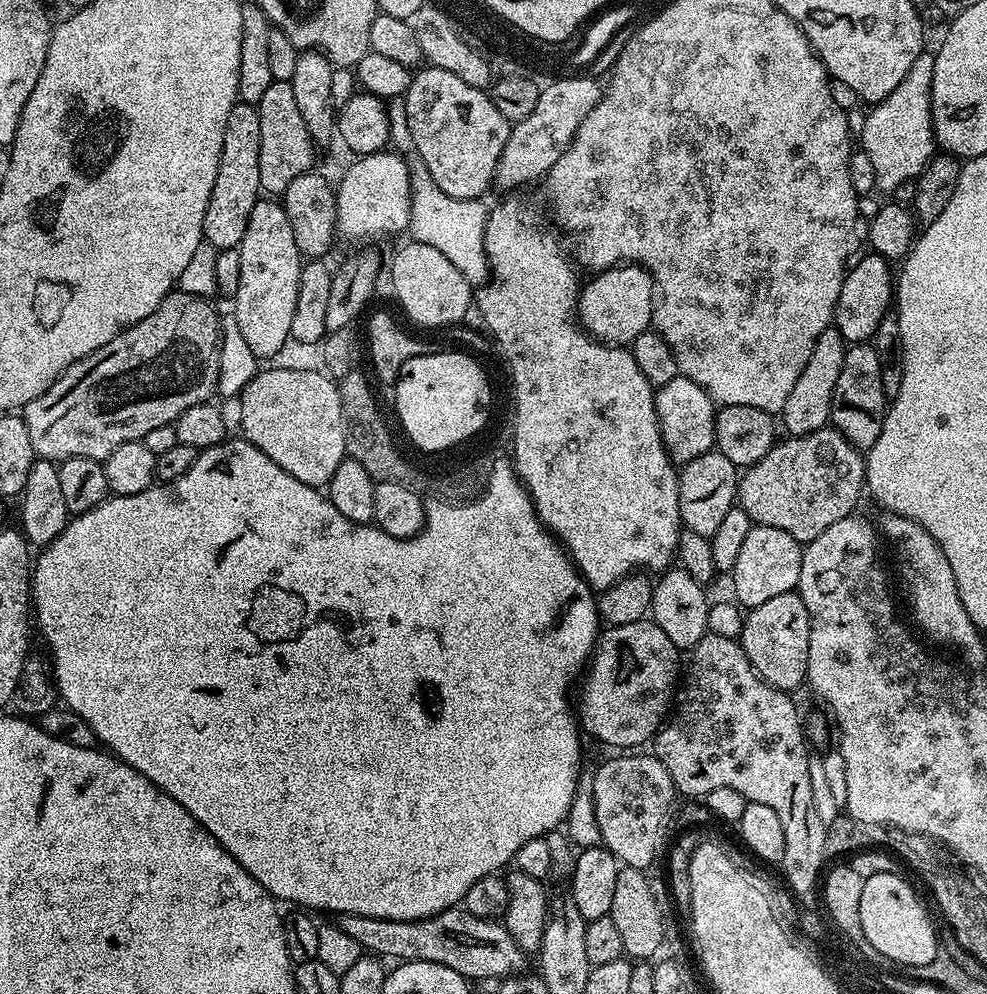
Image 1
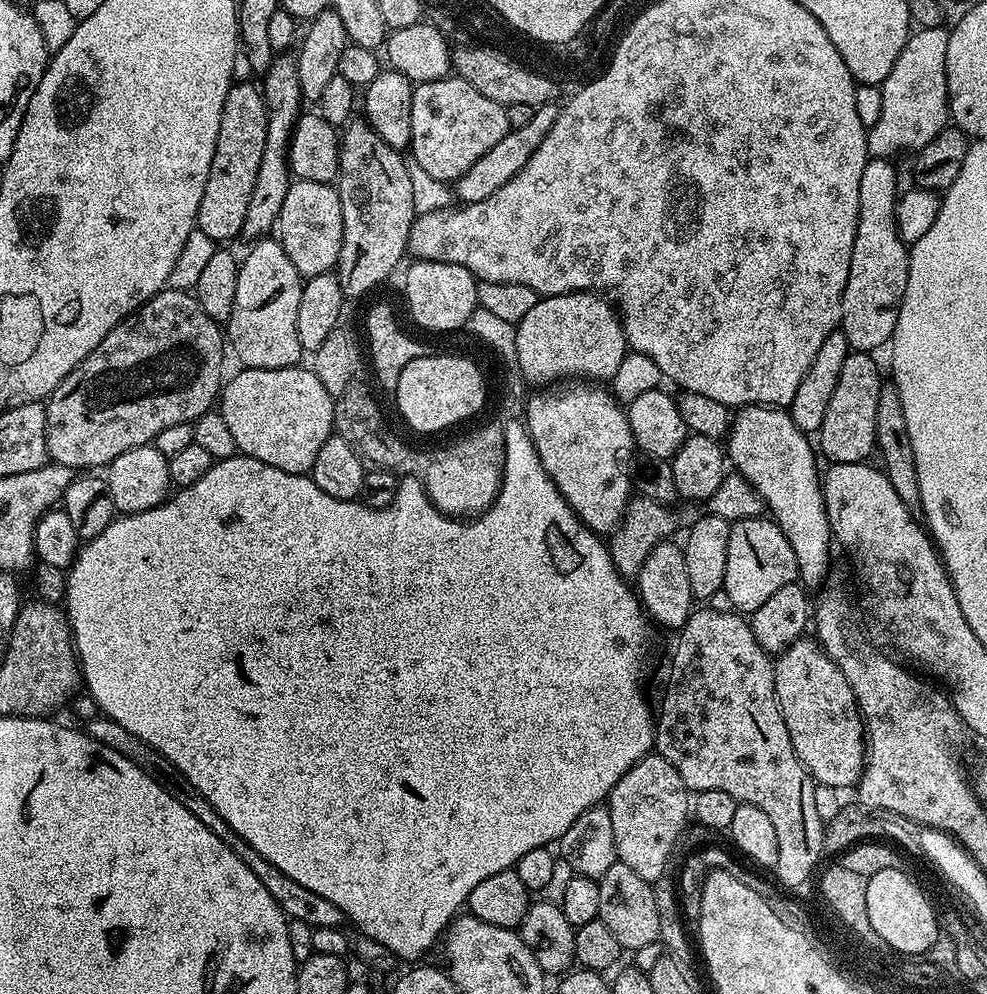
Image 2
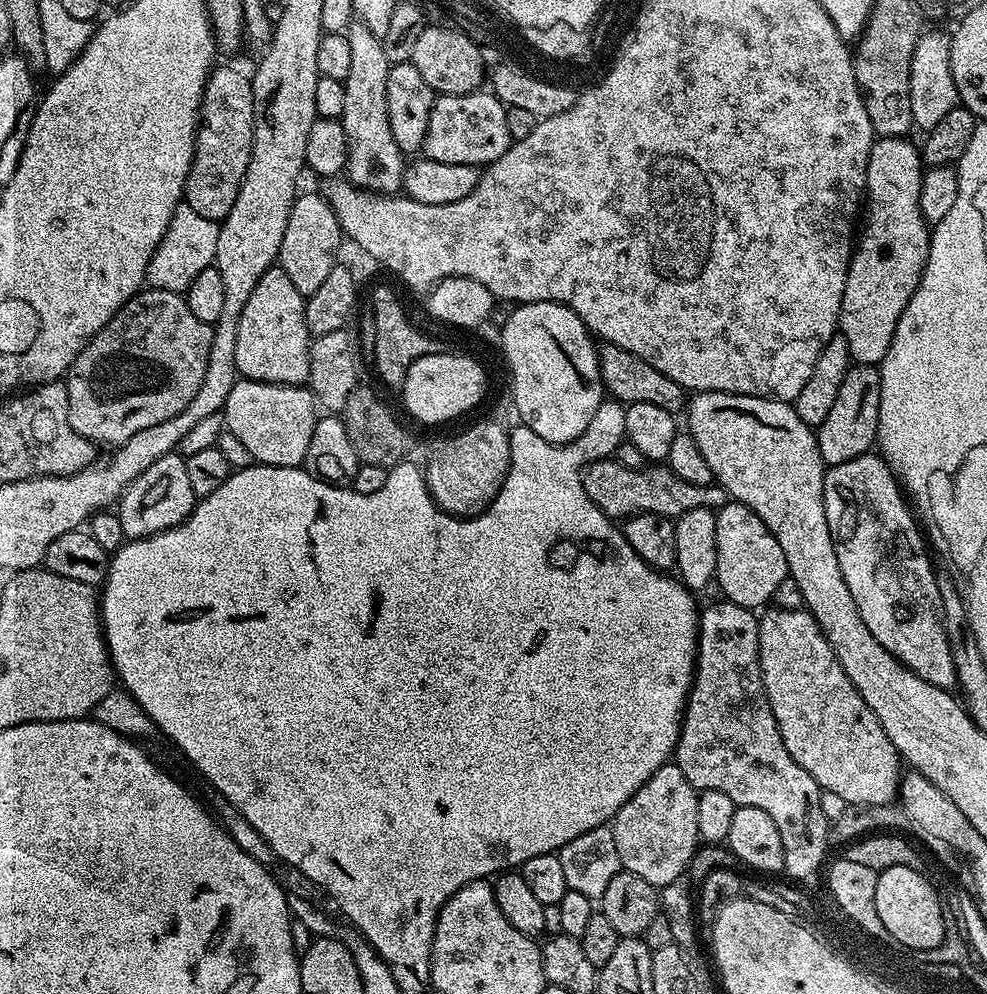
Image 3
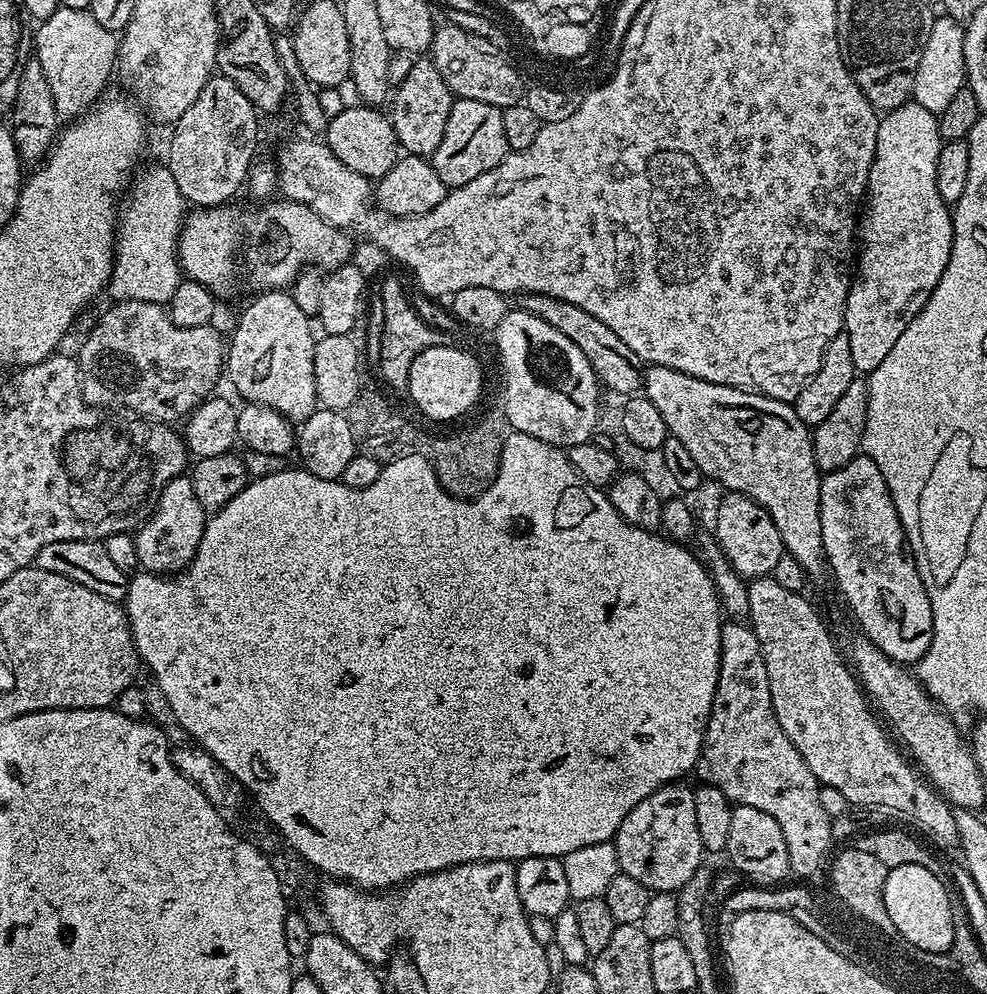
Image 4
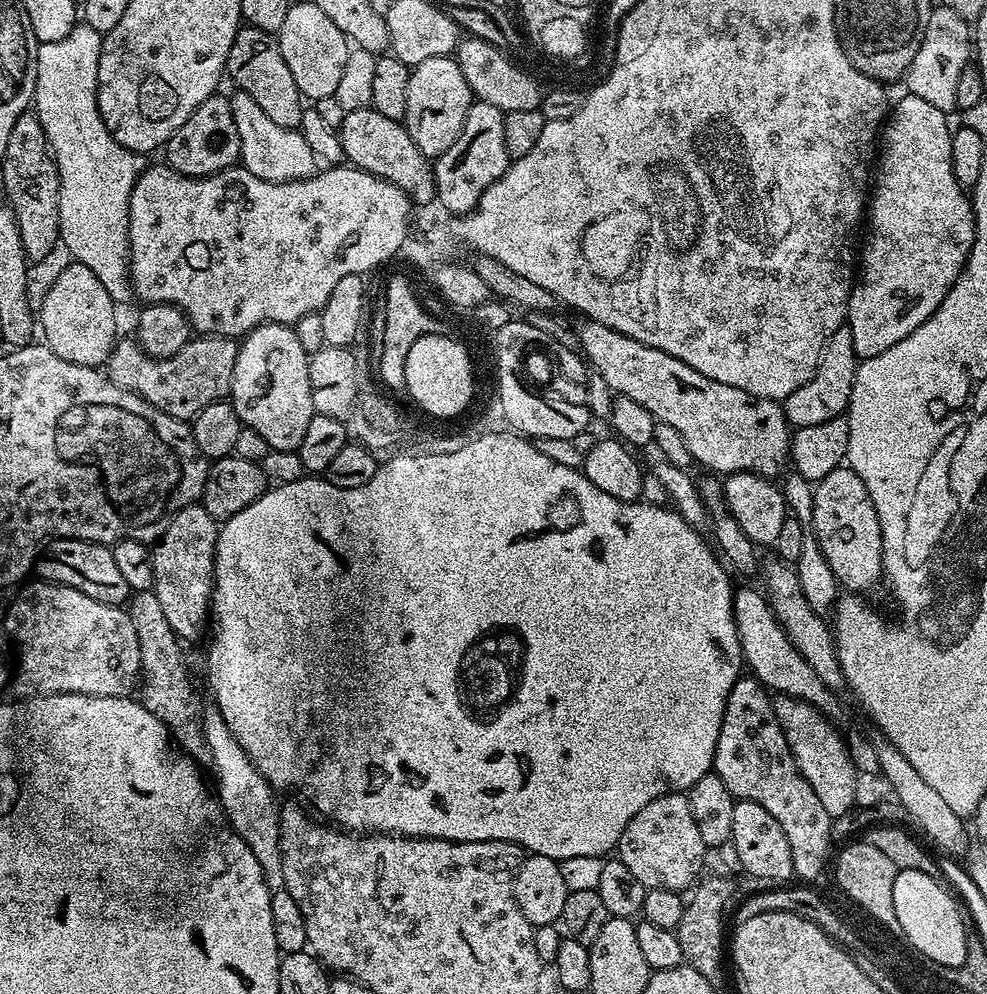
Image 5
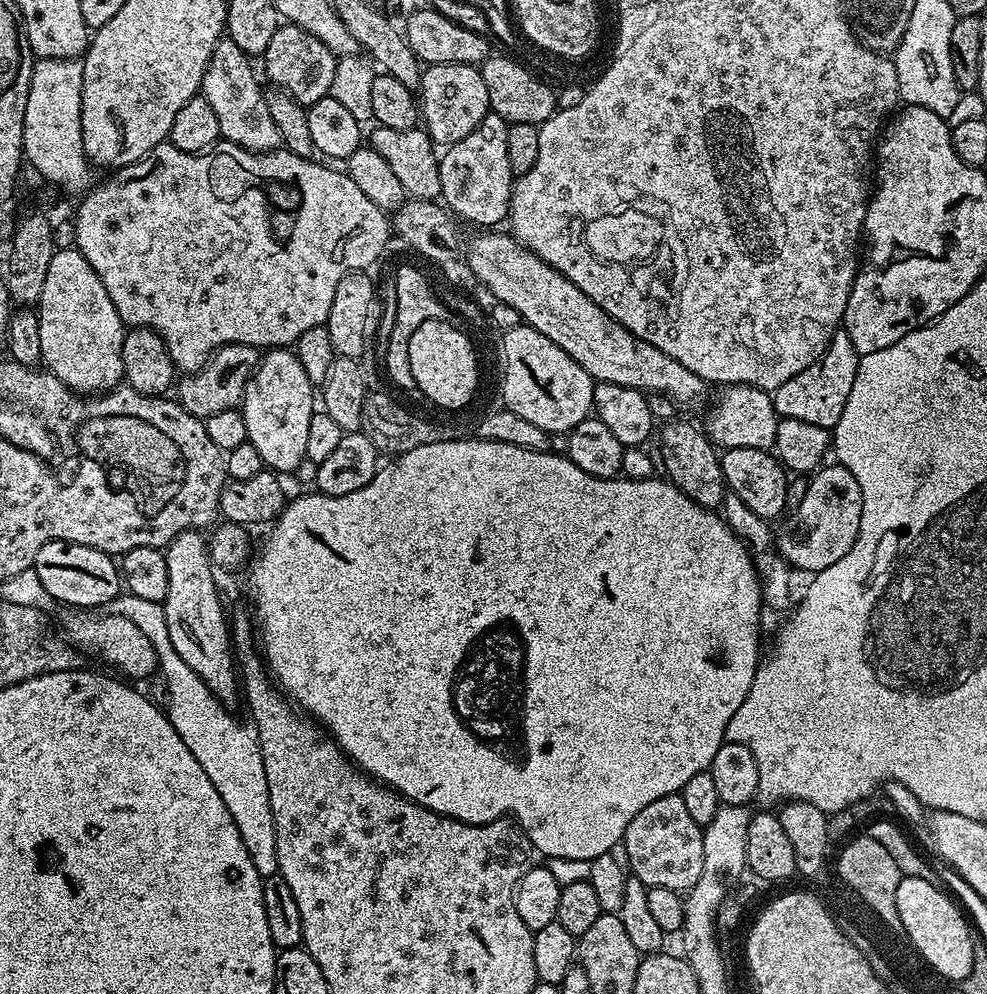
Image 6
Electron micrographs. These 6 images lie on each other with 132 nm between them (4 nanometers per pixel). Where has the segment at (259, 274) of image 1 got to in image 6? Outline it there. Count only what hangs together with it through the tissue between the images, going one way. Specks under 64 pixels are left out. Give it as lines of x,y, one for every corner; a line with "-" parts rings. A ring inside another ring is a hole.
282,347
261,355
260,365
244,387
242,411
248,443
262,454
265,469
292,474
306,457
308,428
314,411
312,391
312,379
302,370
302,362
298,362
295,351

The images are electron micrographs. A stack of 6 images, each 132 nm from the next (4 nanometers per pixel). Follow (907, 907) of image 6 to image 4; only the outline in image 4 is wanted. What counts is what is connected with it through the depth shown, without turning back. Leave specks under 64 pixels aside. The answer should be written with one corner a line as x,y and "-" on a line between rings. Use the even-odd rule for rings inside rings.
899,865
889,868
884,883
884,901
886,912
906,942
912,943
918,950
938,950
940,953
949,951
954,938
954,922
951,921
954,900
949,896
944,880
930,874
924,866

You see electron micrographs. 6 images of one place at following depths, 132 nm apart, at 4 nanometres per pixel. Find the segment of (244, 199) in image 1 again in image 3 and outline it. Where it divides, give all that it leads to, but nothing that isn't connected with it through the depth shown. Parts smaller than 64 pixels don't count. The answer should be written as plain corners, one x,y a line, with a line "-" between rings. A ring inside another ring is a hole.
213,67
208,74
208,82
204,87
204,97
200,103
200,119
196,130
196,149
190,166
188,181
184,187
184,200
202,218
221,221
230,214
234,201
238,199
238,190
242,186
242,178
246,174
246,166
250,166
252,139
254,138
254,90
249,73
239,72
236,68

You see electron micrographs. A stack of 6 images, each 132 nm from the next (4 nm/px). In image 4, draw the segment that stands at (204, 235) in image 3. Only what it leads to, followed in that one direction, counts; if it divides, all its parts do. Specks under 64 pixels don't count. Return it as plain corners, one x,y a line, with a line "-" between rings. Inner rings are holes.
163,163
148,168
135,177
130,191
127,193
128,205
123,205
118,216
118,235
114,249
112,279
110,293
112,300
133,300
134,302
154,302
167,305
174,298
174,290
178,290
182,279
180,267
180,231
184,228
186,201
182,190
178,190
178,182
174,182
174,174
168,172

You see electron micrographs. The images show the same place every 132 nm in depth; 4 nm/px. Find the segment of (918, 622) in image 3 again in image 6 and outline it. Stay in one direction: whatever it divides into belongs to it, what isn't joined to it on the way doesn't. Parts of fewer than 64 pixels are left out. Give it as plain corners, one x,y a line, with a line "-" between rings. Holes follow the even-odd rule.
832,462
821,467
809,479
806,498
791,509
788,521
774,536
774,544
781,556
793,569
815,574
834,566
842,554
854,546
862,522
862,490
854,482
854,474
846,470
839,462

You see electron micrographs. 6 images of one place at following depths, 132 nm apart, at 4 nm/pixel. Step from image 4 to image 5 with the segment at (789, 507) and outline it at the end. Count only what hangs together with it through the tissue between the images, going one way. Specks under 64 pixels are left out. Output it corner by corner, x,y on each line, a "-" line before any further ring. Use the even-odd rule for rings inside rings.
585,319
584,325
577,330
580,339
579,351
594,364
595,373
600,374
613,393
634,398
641,406
646,406
656,421
668,423
686,438
686,447
690,449
693,461
697,465
709,468
712,472
727,474
730,472
759,472
761,476
776,478
781,475
780,467
790,460
790,425
784,417
784,409
777,401
767,400
754,394
746,394
746,390
738,390
734,386
726,386
726,382
714,382
714,378
706,378
706,374
698,374
694,366
686,366
678,358
658,350
654,346
646,346
610,326
597,320

